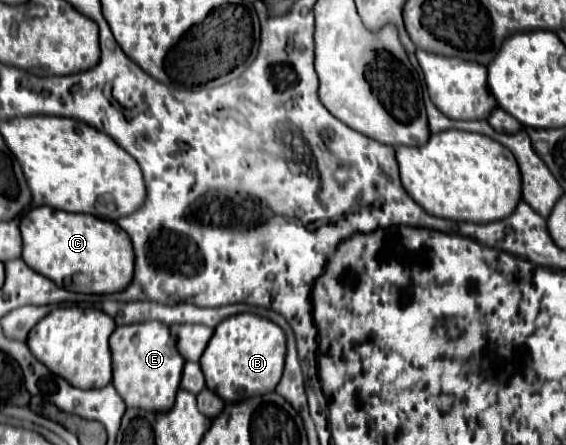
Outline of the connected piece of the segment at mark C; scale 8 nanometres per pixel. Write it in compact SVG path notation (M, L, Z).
M42 205L32 207L20 219L20 233L22 259L26 265L62 289L78 293L116 293L122 291L134 275L130 237L114 221Z

